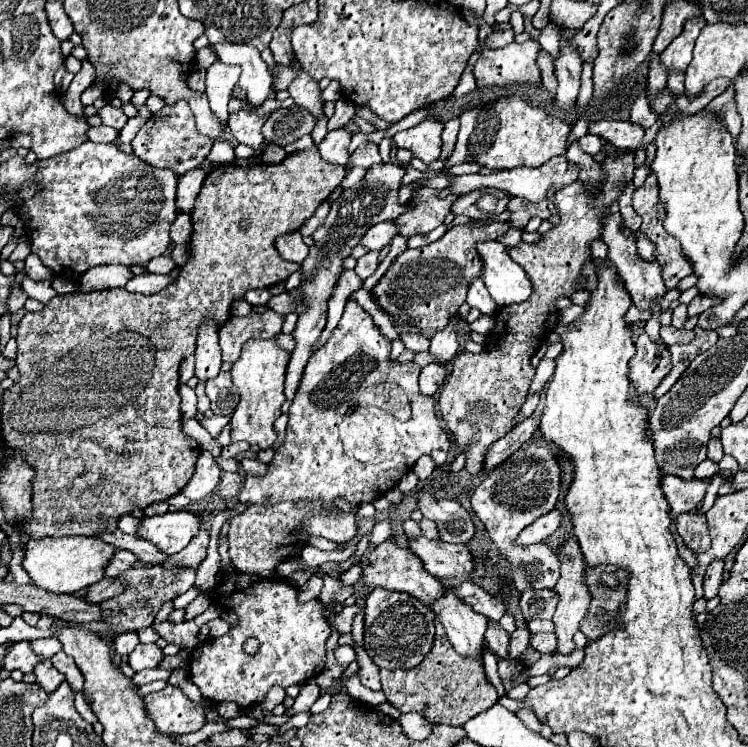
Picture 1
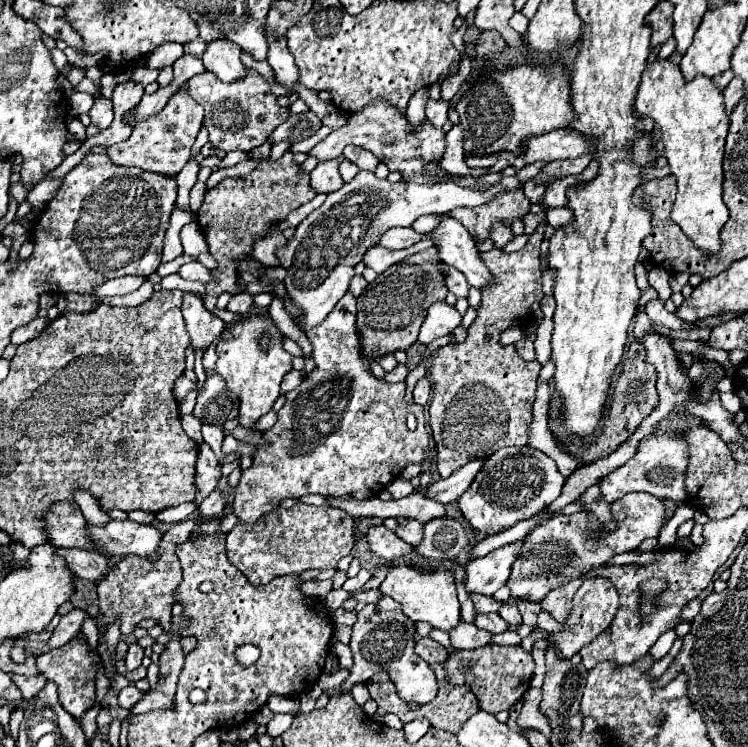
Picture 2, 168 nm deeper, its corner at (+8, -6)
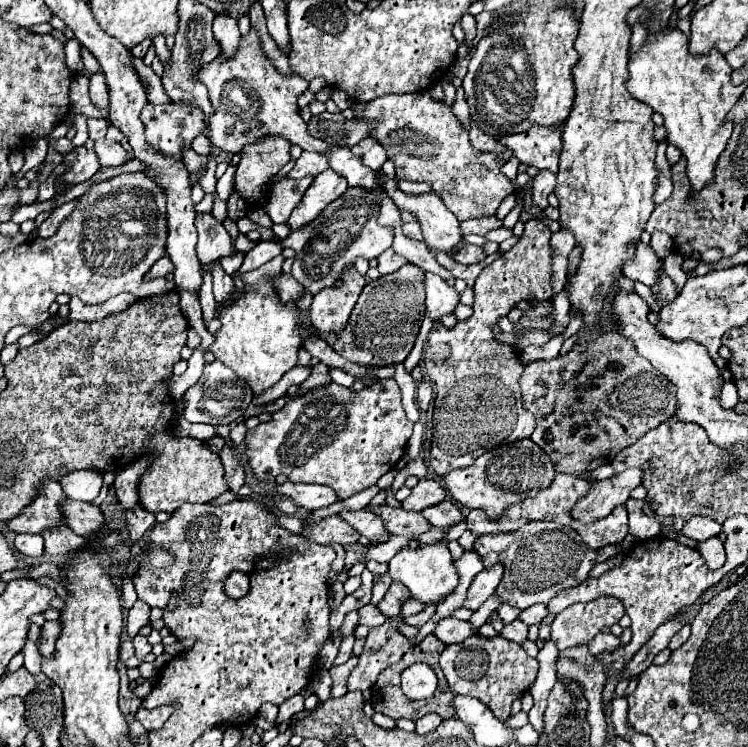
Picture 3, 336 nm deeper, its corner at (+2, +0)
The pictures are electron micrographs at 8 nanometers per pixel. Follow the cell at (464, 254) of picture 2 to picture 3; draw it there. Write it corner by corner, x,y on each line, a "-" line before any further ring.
378,172
378,174
386,180
384,190
394,200
394,204
400,210
408,210
408,212
416,214
418,224
424,232
426,244
430,248
442,250
444,254
454,258
456,248
464,242
464,234
460,232
458,218
454,218
454,214
446,208
446,204
434,192
422,194
422,196
404,194
402,190
398,190
396,180
386,178
382,172

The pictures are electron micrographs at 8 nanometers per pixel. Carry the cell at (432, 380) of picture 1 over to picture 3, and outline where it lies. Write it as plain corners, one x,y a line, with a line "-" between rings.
422,380
422,382
418,384
418,392
416,392
418,408
420,408
420,410
426,410
428,404
430,404
430,400
432,400
432,386
430,386
430,382

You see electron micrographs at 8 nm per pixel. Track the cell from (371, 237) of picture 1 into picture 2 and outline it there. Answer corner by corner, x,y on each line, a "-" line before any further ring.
392,228
392,232
384,234
384,240
380,240
380,246
388,248
388,250
402,250
402,248
410,248
412,244
420,242
424,236
414,232
412,228

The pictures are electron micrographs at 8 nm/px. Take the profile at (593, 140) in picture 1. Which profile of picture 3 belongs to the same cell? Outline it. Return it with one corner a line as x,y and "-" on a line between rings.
540,170
538,176
532,180
532,202
538,206
538,208
546,208
548,206
548,194
554,192
554,186
556,186
556,174
550,174
550,170

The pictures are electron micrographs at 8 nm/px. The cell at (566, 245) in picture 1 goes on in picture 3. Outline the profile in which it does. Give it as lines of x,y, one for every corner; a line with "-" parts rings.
528,220
524,228
524,236
516,246
512,246
508,252
504,252
498,260
484,266
480,276
474,284
474,314
458,322
454,330
446,328
434,328
428,336
422,364
426,368
426,374
436,384
436,400
434,400
434,438
432,438
432,456
430,456
430,468
438,476
450,474
454,468
466,468
470,466
478,456
482,456
488,448
516,442
522,438
530,438
534,432
534,414
530,414
522,406
522,394
520,394
520,378
522,370
528,366
518,354
514,346
502,344
494,340
494,326
498,326
498,320
506,316
516,302
520,300
548,300
552,296
550,288
550,228
542,220

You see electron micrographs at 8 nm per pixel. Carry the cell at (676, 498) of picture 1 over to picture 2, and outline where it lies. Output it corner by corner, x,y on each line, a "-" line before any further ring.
632,492
612,504
612,514
616,518
618,530
602,536
596,536
588,528
586,512
578,512
572,516
554,516
552,520
546,520
540,526
532,528
524,538
522,550
514,560
510,578
506,582
506,586
510,588
510,596
530,602
542,602
548,592
558,588
560,584
566,584
598,566
604,566
616,554
636,550
646,538
656,538
664,524
664,502
652,494

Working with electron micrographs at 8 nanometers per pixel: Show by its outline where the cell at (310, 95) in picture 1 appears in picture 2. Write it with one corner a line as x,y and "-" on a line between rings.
268,34
268,64
272,66
278,82
292,92
292,86
298,80
298,68
294,64
292,54
288,52
286,46
286,36
276,36
276,34

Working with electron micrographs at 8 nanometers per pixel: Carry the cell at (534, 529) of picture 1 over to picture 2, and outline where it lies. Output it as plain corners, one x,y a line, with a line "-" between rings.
520,542
506,544
484,558
472,560
466,566
466,590
468,594
484,594
492,596
498,588
502,588
510,576
512,560
516,560
516,548

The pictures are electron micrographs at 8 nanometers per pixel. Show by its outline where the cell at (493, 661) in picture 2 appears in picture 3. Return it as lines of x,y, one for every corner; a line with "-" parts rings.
480,634
466,638
462,644
450,644
446,646
446,650
440,654
440,668
446,674
448,686
454,694
466,694
472,698
478,698
480,702
484,702
498,720
506,720
510,716
510,706
516,698
522,698
530,686
534,684
534,678
538,674
538,660
530,658
520,644
506,640
502,636
494,636
494,638
484,638

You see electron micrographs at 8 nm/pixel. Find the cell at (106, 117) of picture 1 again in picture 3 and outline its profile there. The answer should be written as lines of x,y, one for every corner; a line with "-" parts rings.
92,74
90,76
90,100
96,108
100,110
108,110
110,108
110,100
108,100
108,86
106,86
106,78
104,74

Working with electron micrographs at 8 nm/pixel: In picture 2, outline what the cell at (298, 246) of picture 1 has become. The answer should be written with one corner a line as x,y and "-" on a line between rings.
276,232
276,234
268,236
268,238
256,240
250,256
254,256
256,260
262,260
262,264
266,264
266,266
278,266
276,248
280,248
284,244
286,244
286,238
282,236
282,232

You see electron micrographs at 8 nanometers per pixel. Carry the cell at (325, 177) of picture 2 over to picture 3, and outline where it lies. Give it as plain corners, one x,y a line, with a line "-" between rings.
330,168
324,170
322,174
318,174
314,178
314,182
310,184
310,188
306,190
306,194
304,194
302,202
298,204
298,208
288,218
288,224
292,226
292,230
300,228
300,226
304,226
308,222
312,222
346,188
348,188
346,178
334,174

